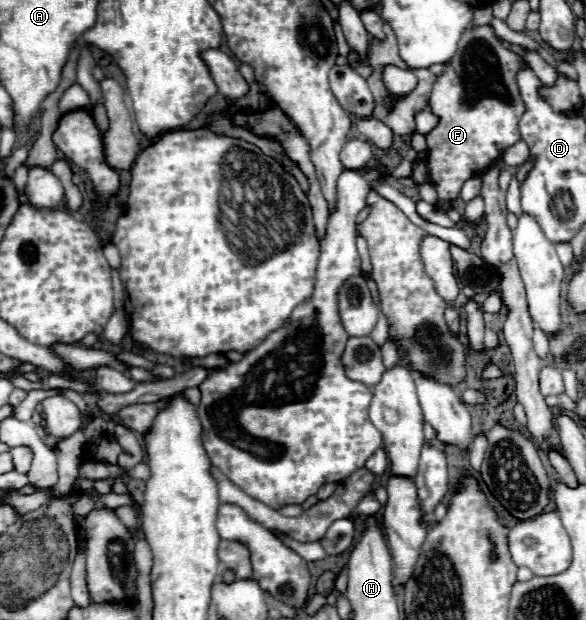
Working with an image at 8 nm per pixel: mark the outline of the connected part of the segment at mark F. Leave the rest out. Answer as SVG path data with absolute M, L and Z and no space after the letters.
M490 26L464 30L456 56L444 66L446 66L446 72L442 76L438 76L438 80L432 88L430 100L428 100L432 114L438 116L438 124L436 124L436 128L432 128L426 134L426 142L428 142L426 162L430 168L430 182L438 192L438 208L456 200L460 196L462 184L468 178L474 178L474 176L480 176L482 172L486 172L502 156L502 152L508 146L512 146L520 140L518 120L522 118L522 112L526 110L526 106L522 104L522 98L518 92L516 74L522 68L528 68L526 60L522 60L522 56L514 54L512 50L508 50L494 36Z

